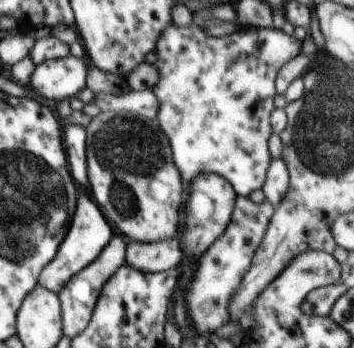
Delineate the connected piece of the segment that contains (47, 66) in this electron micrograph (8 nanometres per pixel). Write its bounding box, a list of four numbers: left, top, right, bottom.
[26,54,89,100]

